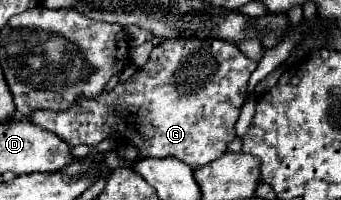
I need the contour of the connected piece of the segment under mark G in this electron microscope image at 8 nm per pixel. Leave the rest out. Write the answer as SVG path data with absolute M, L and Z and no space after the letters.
M167 40L155 46L149 62L141 70L137 70L127 82L117 84L113 92L101 92L91 100L83 98L73 108L63 112L33 112L31 122L57 134L69 146L97 146L109 134L117 134L123 142L137 146L141 158L173 156L197 170L203 164L223 156L227 144L235 138L235 122L247 98L245 86L255 68L255 60L245 58L245 54L235 44L225 40Z

